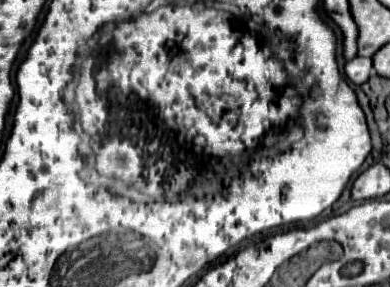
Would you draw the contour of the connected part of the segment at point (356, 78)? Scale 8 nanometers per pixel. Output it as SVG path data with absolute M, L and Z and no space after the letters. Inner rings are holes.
M355 57L345 63L345 75L355 85L365 83L371 77L371 71L373 71L373 63L371 63L371 59L365 59L365 57Z

